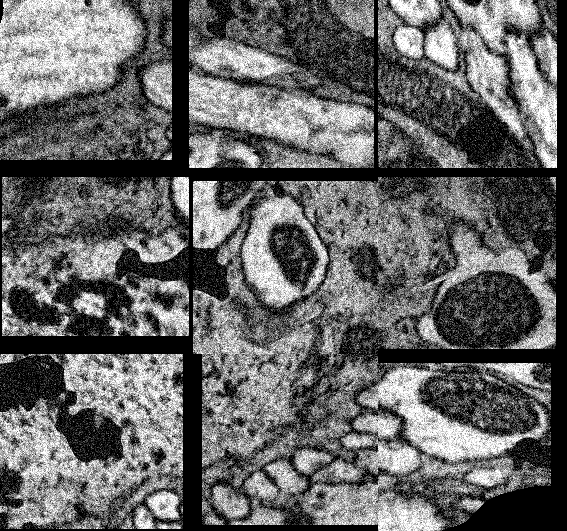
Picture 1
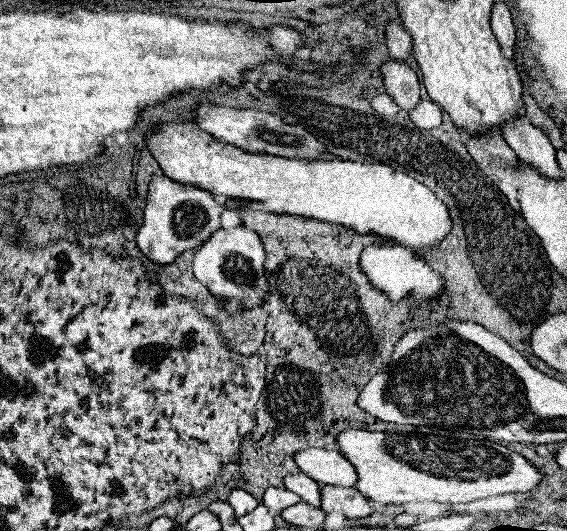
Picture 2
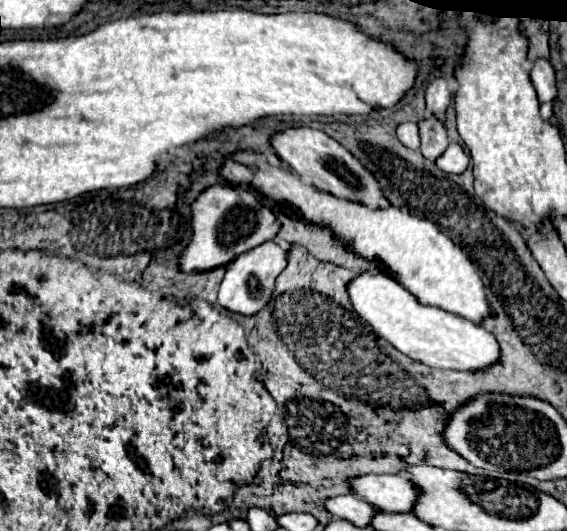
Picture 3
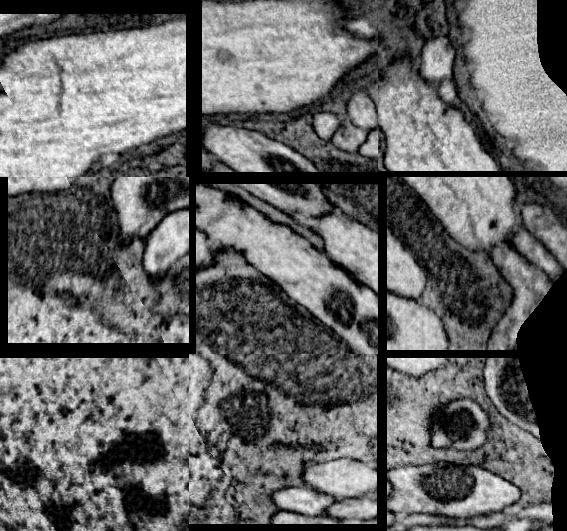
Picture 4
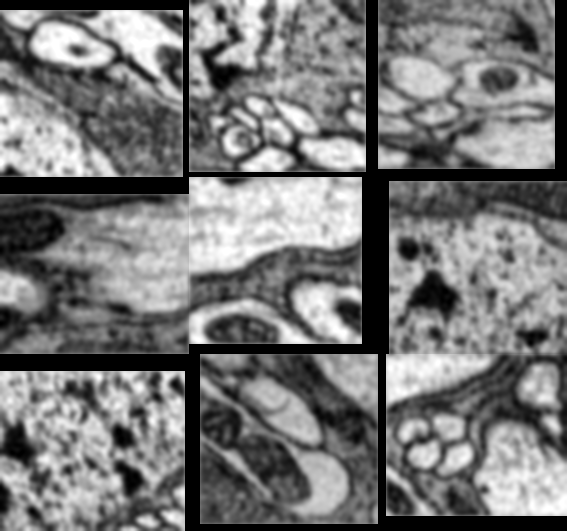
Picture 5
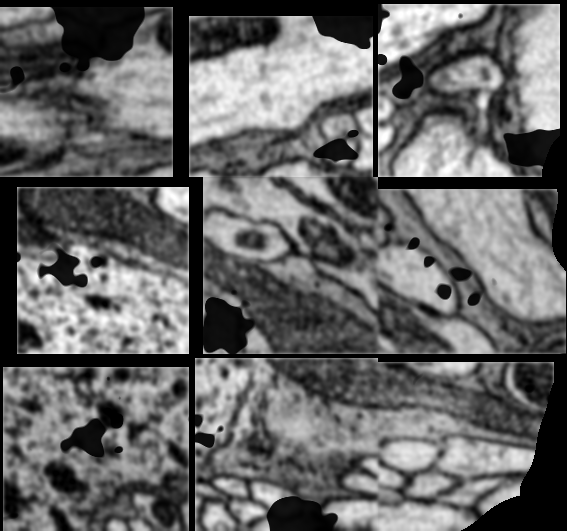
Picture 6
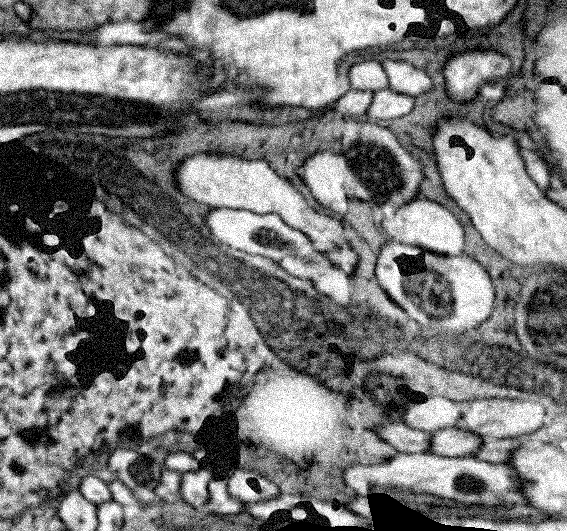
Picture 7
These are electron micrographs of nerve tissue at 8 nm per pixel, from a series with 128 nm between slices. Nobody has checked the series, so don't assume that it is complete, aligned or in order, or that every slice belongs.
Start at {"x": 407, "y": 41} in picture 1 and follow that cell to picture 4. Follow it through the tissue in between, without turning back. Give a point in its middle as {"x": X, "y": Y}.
{"x": 326, "y": 122}

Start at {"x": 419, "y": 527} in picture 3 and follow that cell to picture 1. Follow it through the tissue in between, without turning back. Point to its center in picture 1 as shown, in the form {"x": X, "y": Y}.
{"x": 393, "y": 457}

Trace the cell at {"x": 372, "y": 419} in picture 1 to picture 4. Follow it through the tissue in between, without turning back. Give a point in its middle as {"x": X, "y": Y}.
{"x": 302, "y": 500}

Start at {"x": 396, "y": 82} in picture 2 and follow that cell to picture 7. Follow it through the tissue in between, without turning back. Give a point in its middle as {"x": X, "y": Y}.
{"x": 356, "y": 103}

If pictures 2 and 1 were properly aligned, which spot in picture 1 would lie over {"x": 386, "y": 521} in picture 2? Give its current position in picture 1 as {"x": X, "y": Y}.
{"x": 457, "y": 472}

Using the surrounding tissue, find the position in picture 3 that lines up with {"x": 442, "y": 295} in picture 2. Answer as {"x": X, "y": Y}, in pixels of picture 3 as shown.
{"x": 473, "y": 344}

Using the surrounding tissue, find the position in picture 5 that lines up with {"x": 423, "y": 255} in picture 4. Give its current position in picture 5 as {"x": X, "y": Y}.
{"x": 310, "y": 393}

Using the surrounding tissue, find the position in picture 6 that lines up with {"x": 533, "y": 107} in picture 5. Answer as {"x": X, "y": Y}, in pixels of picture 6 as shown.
{"x": 495, "y": 474}

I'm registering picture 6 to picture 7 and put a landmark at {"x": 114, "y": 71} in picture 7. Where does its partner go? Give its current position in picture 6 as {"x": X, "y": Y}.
{"x": 75, "y": 111}

